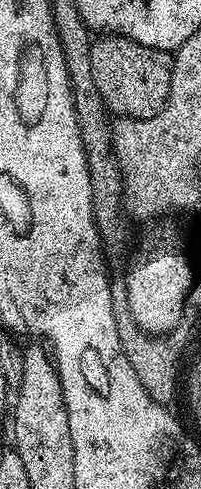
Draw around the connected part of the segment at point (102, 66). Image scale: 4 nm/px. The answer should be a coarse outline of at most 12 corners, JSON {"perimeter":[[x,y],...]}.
{"perimeter":[[120,34],[91,43],[93,80],[112,115],[167,104],[173,58]]}

